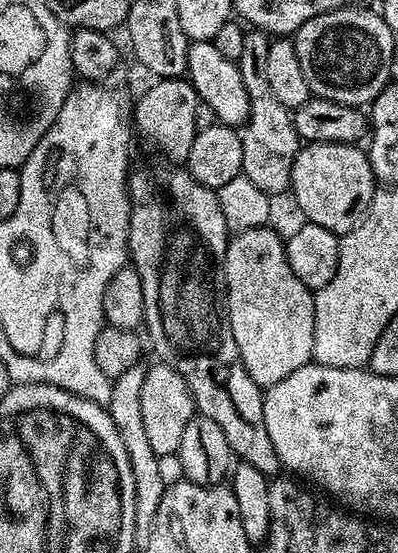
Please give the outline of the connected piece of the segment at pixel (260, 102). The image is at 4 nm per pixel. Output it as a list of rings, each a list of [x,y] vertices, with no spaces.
[[[247,31],[243,35],[243,50],[237,62],[239,74],[245,83],[247,98],[251,100],[251,110],[241,126],[242,176],[261,187],[269,195],[276,195],[288,188],[291,171],[295,167],[295,157],[301,148],[300,137],[292,121],[292,110],[286,109],[273,95],[265,79],[265,55],[269,44],[268,34],[262,31]]]

